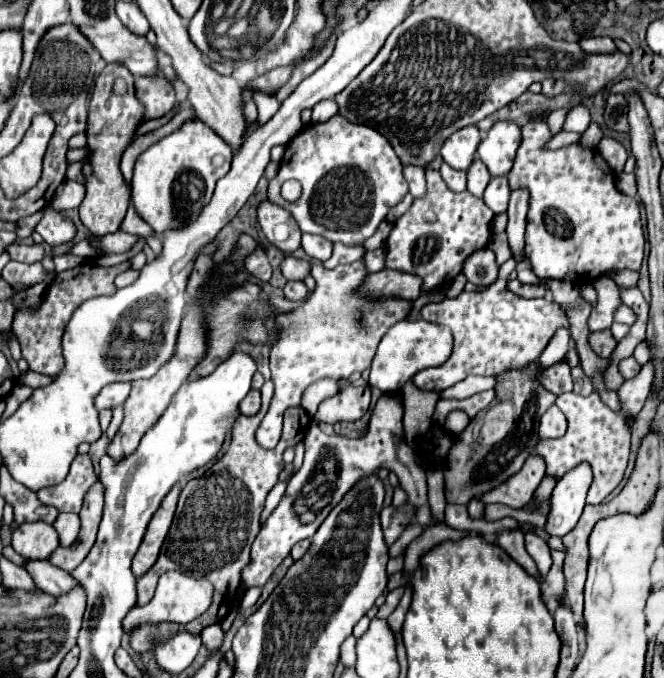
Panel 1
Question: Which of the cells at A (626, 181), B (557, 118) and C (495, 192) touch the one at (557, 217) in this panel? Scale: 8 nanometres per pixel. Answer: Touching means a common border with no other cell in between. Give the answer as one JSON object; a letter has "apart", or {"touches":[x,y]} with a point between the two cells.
{"A":{"touches":[619,189]},"B":{"touches":[548,127]},"C":{"touches":[508,183]}}

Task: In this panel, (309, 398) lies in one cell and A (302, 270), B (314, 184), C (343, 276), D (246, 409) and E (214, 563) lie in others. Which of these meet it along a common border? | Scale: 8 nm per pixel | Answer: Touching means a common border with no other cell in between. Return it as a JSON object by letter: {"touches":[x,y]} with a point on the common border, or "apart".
{"A":"apart","B":"apart","C":{"touches":[315,381]},"D":"apart","E":{"touches":[305,411]}}

